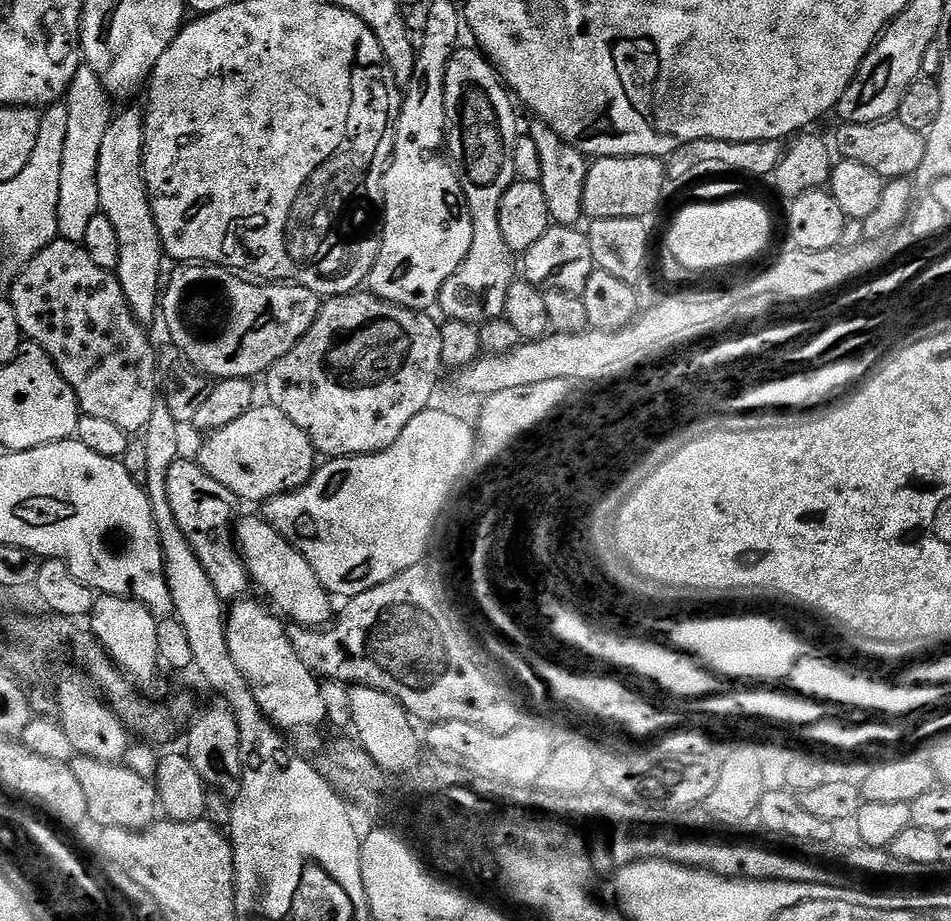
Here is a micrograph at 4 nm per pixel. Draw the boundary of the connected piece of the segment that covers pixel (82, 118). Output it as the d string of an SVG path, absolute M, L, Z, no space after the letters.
M82 66L70 82L66 105L69 118L66 144L63 147L57 230L59 239L79 244L86 238L90 221L101 215L98 202L98 150L102 150L102 137L106 135L114 115L114 101L102 86L98 74L87 66Z

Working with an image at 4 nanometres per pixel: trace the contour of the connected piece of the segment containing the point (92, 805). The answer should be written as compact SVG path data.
M76 756L70 764L82 794L86 794L88 820L100 828L125 828L131 832L142 832L151 828L158 820L156 785L152 780L134 774L123 763L106 764L85 756Z

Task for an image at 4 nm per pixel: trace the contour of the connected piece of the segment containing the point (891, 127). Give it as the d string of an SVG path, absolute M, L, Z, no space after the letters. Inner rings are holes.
M899 118L879 120L873 124L841 123L839 127L836 132L836 144L834 140L835 151L843 159L858 166L866 166L866 170L878 174L885 182L915 177L916 171L922 166L925 137L902 126Z

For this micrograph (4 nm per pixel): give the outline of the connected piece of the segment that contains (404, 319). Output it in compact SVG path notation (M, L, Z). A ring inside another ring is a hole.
M357 290L349 292L347 296L333 296L325 299L320 305L320 313L310 326L307 334L300 339L288 353L278 362L274 362L266 373L268 379L267 403L273 404L294 426L298 426L308 435L310 442L316 447L317 453L324 458L335 458L338 456L368 456L371 452L384 452L406 430L406 425L410 418L422 414L430 399L430 394L441 383L440 372L442 373L442 334L441 325L435 324L428 317L429 313L424 310L414 308L400 308L396 304L391 304L385 300L380 300L367 290Z

